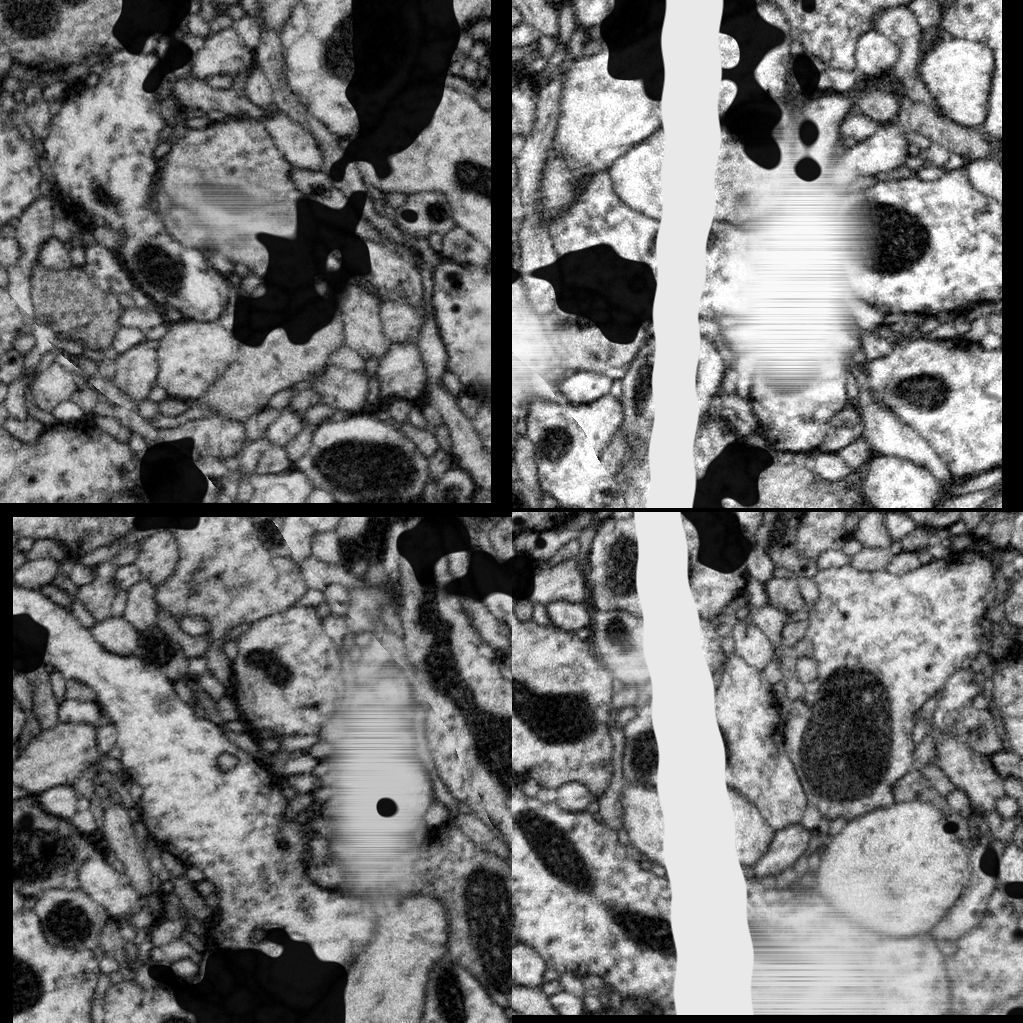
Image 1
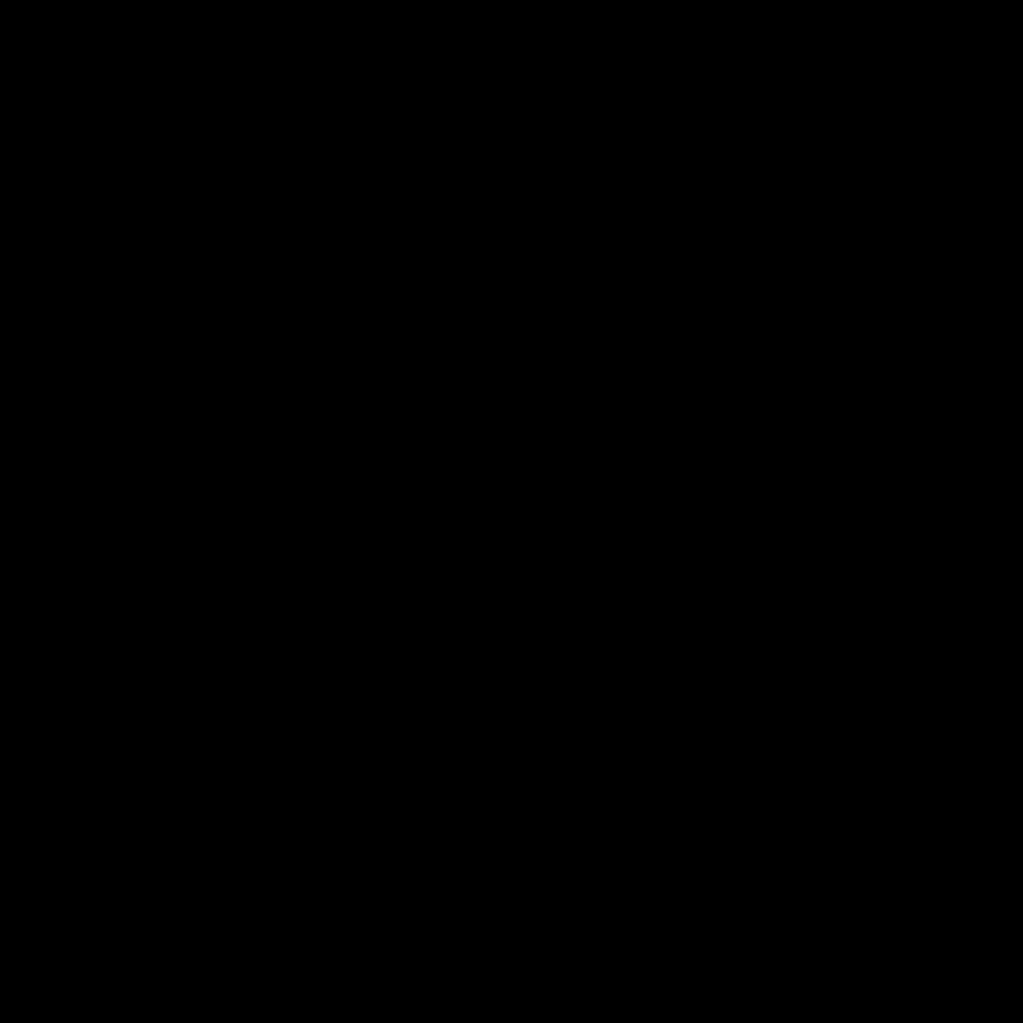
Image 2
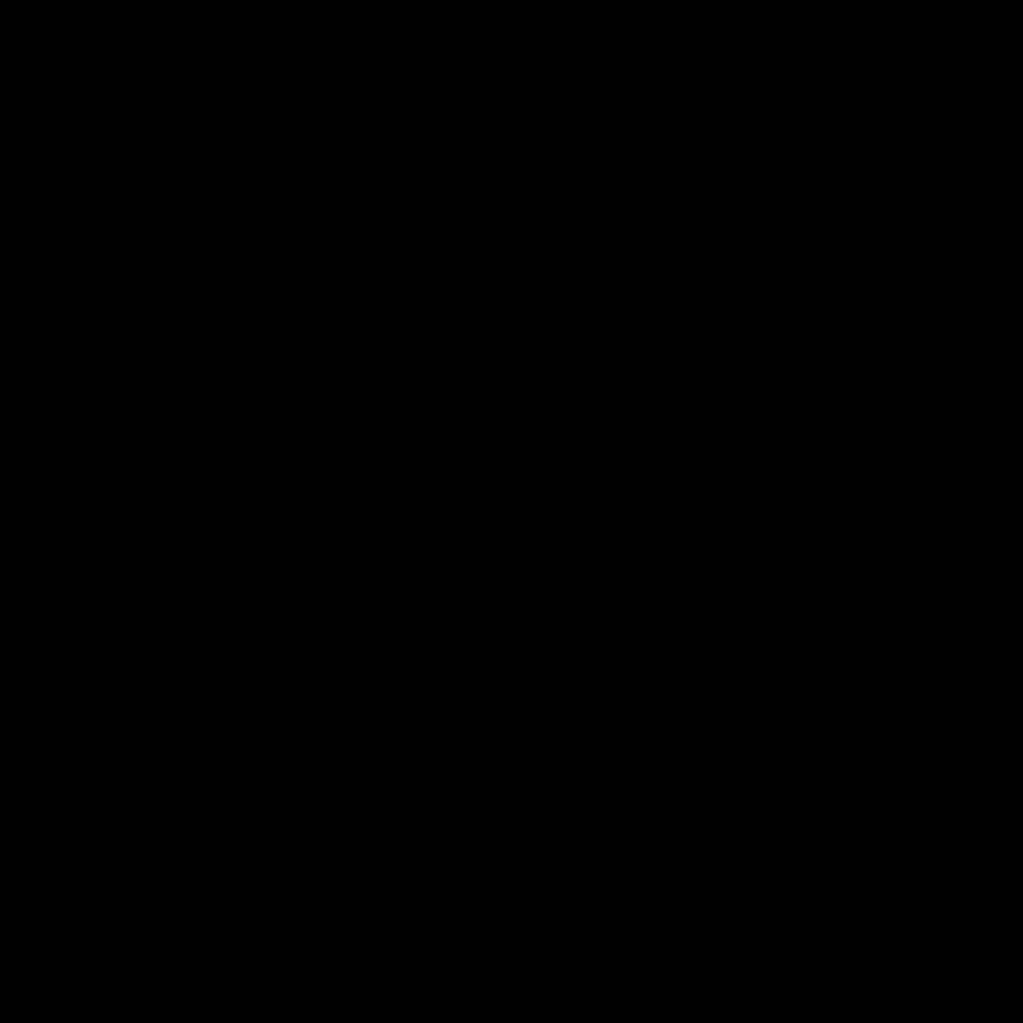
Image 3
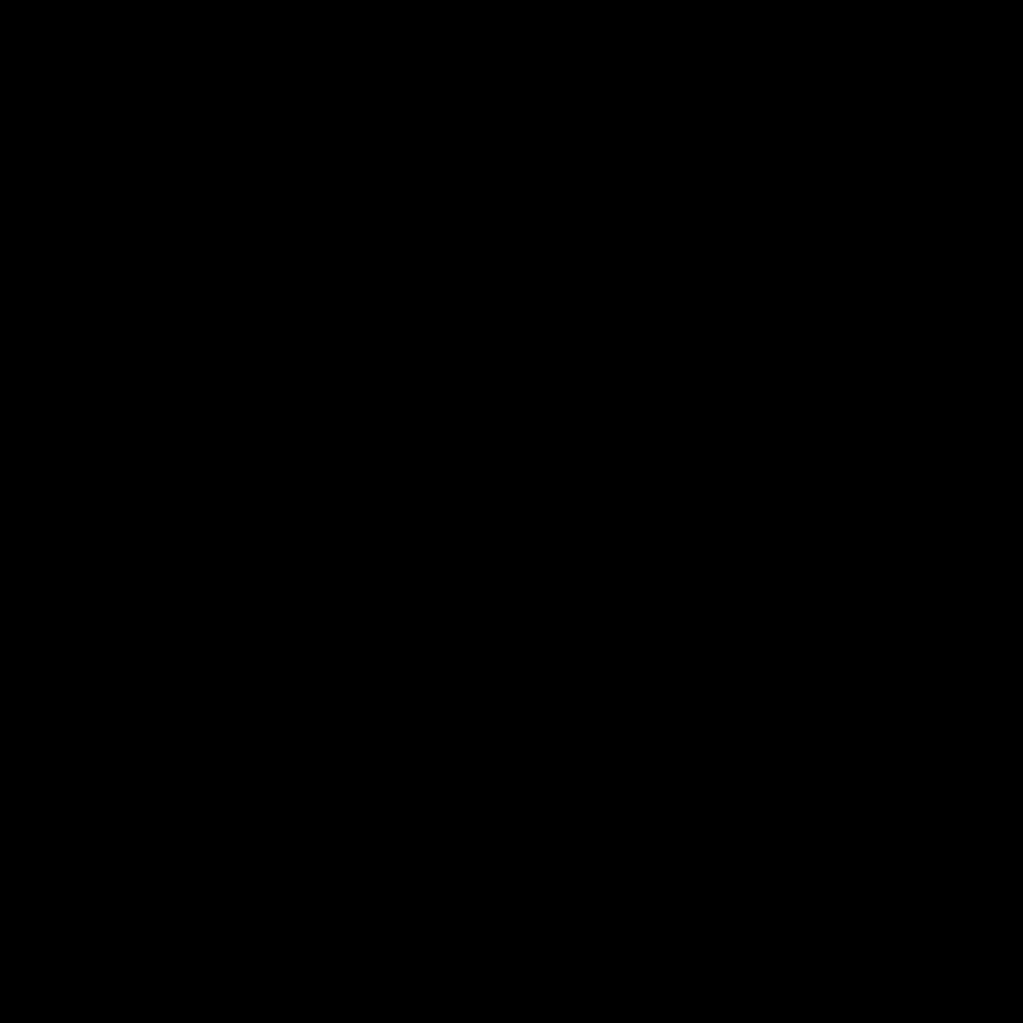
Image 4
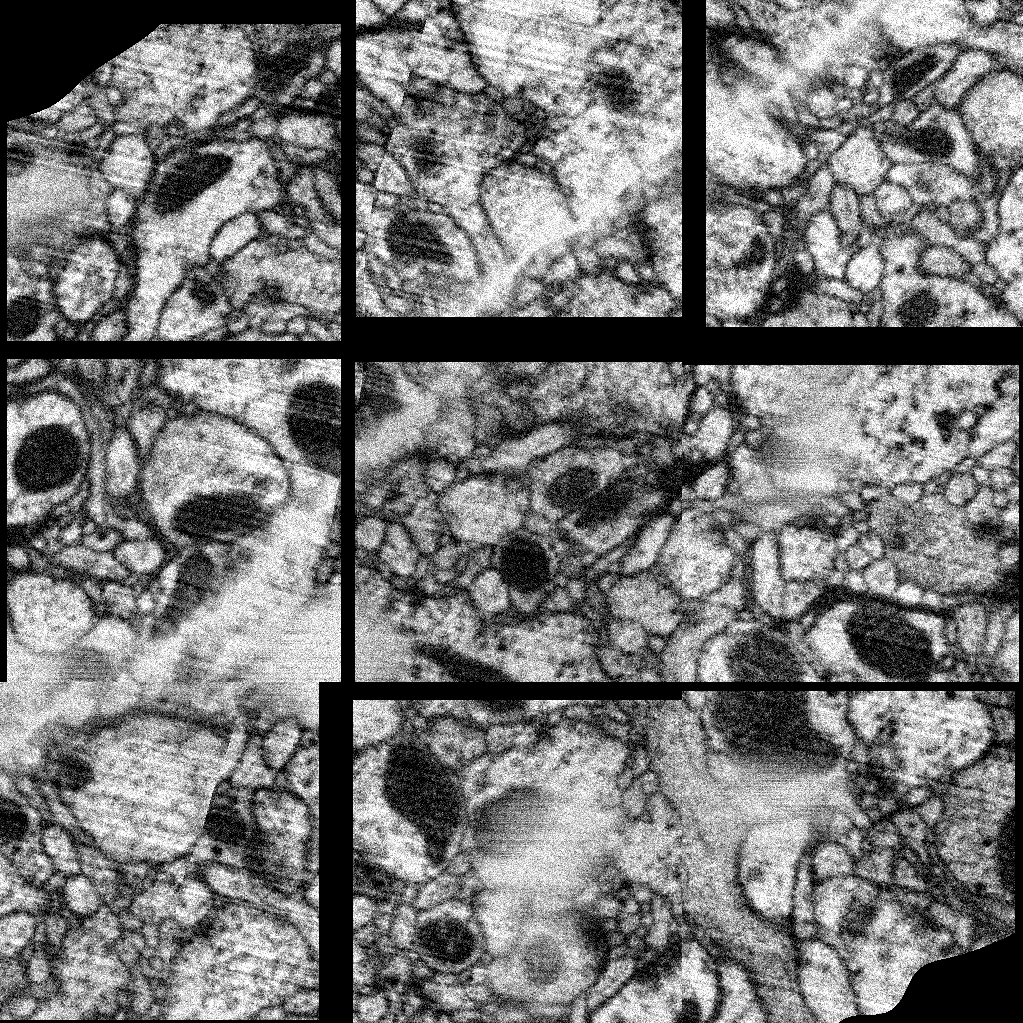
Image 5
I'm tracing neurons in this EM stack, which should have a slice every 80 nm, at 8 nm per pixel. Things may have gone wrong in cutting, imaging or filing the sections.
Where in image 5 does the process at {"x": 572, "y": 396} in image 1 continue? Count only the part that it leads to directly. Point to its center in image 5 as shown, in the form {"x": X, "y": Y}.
{"x": 230, "y": 239}

